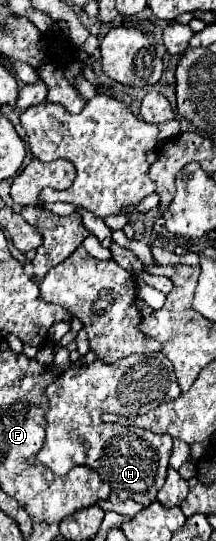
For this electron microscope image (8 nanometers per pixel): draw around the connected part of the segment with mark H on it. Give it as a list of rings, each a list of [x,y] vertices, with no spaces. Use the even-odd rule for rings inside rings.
[[[162,353],[130,355],[116,363],[94,361],[80,369],[72,367],[46,387],[50,401],[46,413],[48,427],[36,459],[56,475],[66,475],[74,465],[88,465],[100,473],[102,481],[108,483],[122,501],[134,499],[150,505],[156,501],[156,493],[166,479],[172,437],[140,427],[104,423],[102,413],[146,413],[160,403],[176,399],[180,393],[174,367]]]

